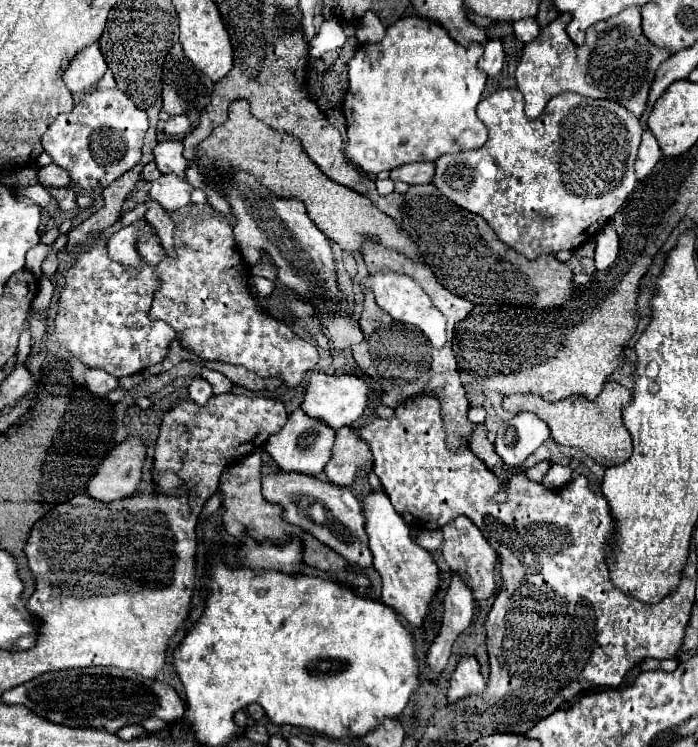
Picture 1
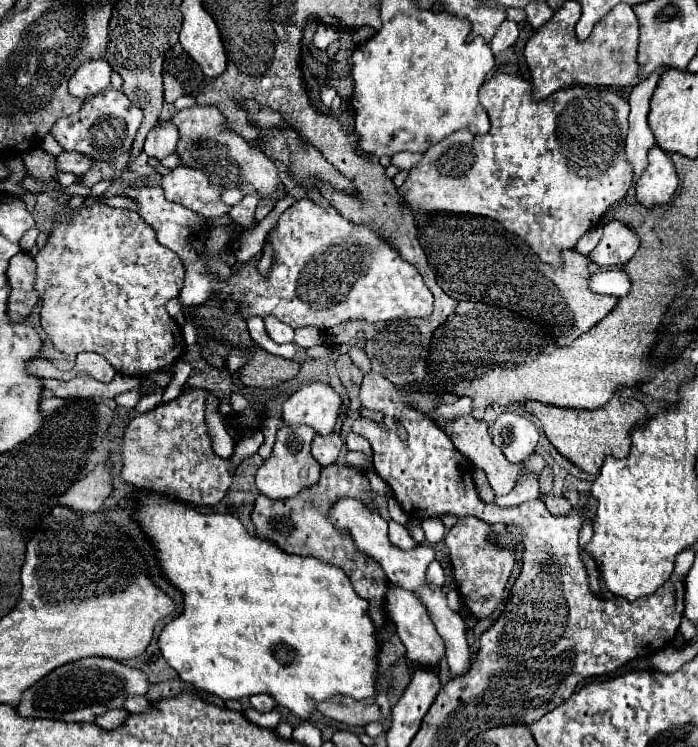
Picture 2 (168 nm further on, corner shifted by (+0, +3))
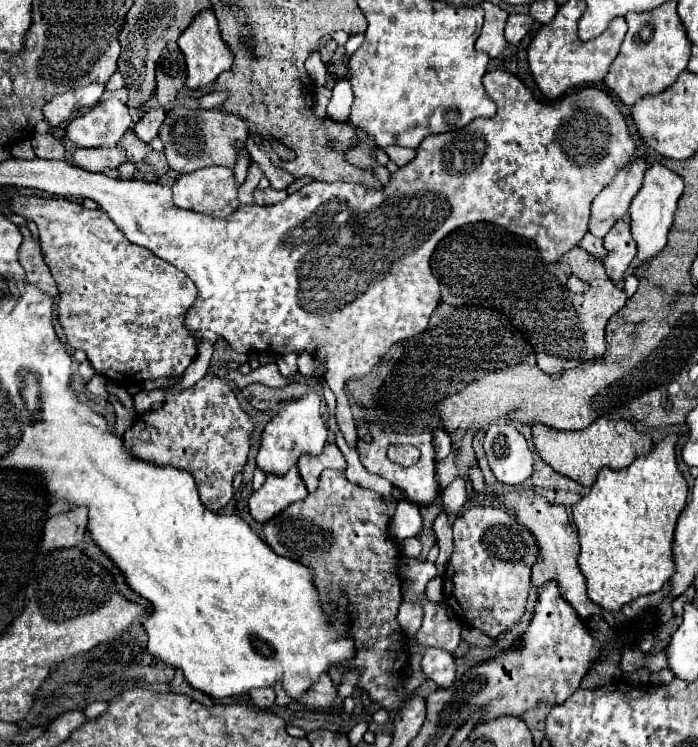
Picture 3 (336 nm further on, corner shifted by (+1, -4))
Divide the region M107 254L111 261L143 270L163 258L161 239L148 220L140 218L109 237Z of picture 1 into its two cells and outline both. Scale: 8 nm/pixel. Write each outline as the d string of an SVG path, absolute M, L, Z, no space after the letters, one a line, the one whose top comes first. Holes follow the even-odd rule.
M140 218L128 226L122 227L109 237L107 254L111 261L125 265L127 268L143 270L149 268L149 263L142 259L138 244L157 235L155 227L148 220Z
M158 235L143 240L141 244L138 244L138 251L141 253L142 259L147 261L150 267L163 258L163 248Z

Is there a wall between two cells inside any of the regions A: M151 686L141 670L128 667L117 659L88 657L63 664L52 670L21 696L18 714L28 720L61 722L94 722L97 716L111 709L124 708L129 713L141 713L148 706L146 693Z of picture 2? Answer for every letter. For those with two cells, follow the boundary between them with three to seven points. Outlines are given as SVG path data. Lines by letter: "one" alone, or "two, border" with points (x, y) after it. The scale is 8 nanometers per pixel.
A: two, border (145, 695), (127, 694), (124, 697), (123, 706)

